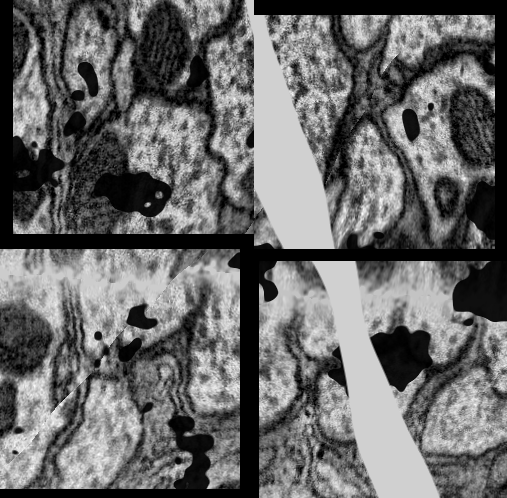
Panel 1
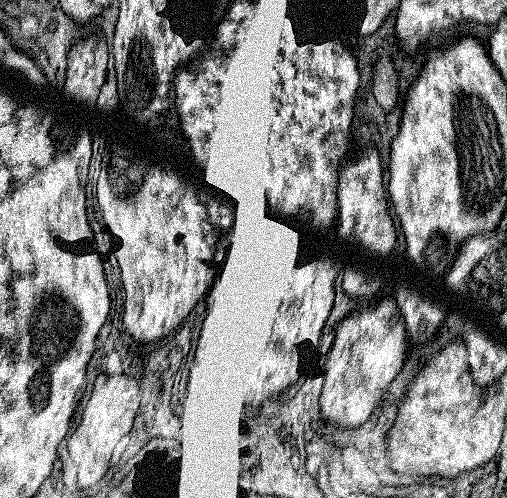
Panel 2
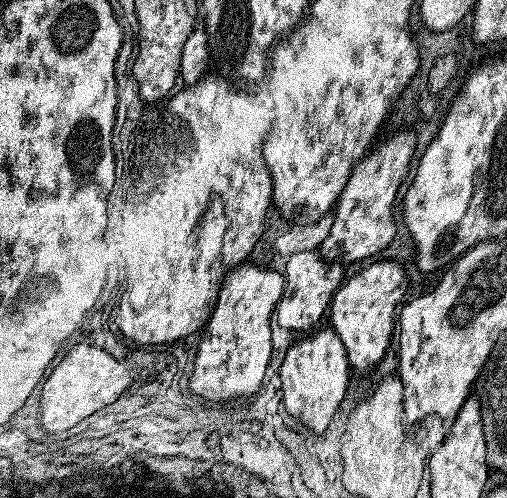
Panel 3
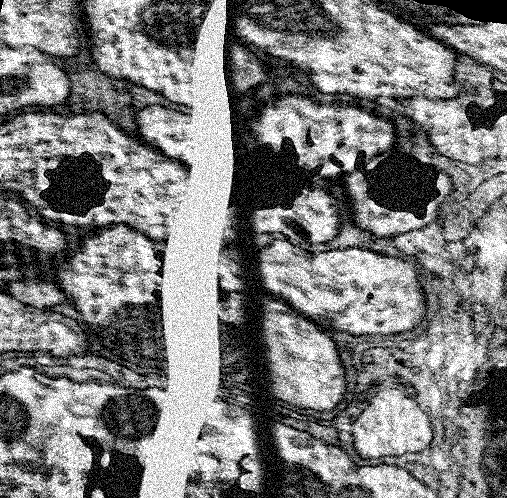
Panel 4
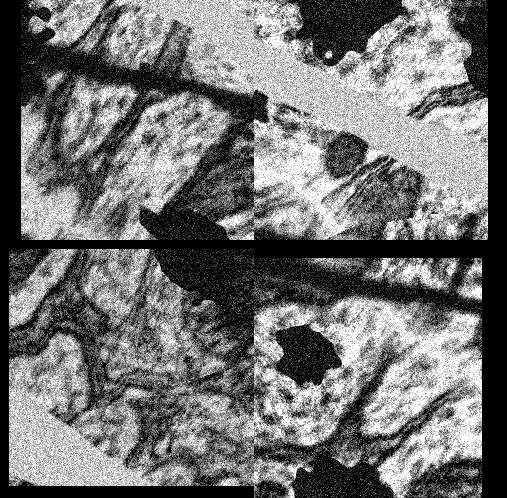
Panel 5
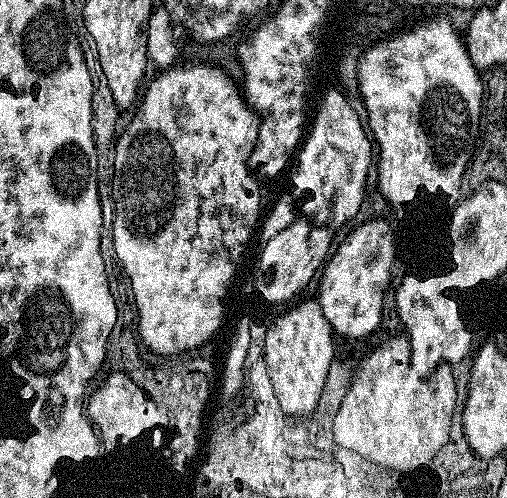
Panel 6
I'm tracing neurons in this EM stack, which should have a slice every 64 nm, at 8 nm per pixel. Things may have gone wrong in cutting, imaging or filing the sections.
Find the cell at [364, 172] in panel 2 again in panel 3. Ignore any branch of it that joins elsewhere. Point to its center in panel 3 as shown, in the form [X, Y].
[361, 234]

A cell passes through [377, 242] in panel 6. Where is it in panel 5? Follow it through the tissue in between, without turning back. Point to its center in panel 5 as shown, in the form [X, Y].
[97, 101]

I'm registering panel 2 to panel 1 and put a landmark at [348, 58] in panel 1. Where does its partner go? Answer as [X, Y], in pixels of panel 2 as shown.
[352, 45]

